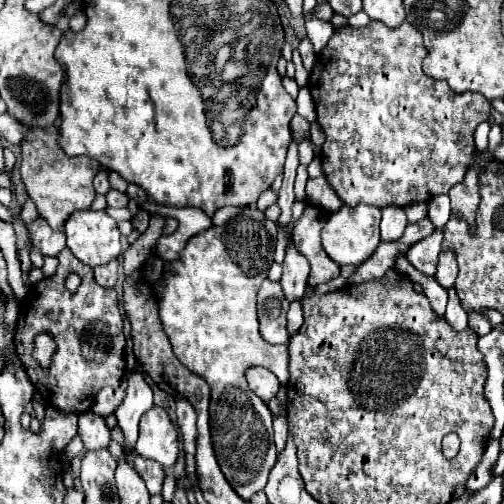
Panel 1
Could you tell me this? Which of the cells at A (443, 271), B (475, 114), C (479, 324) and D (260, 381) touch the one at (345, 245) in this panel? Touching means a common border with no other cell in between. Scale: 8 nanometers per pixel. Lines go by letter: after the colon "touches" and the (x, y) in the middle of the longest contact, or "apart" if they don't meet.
A: apart
B: touches (362, 203)
C: apart
D: apart

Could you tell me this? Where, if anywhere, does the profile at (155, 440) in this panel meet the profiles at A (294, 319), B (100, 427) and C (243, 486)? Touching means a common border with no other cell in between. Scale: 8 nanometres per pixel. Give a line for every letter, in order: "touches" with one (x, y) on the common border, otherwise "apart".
A: apart
B: apart
C: apart

